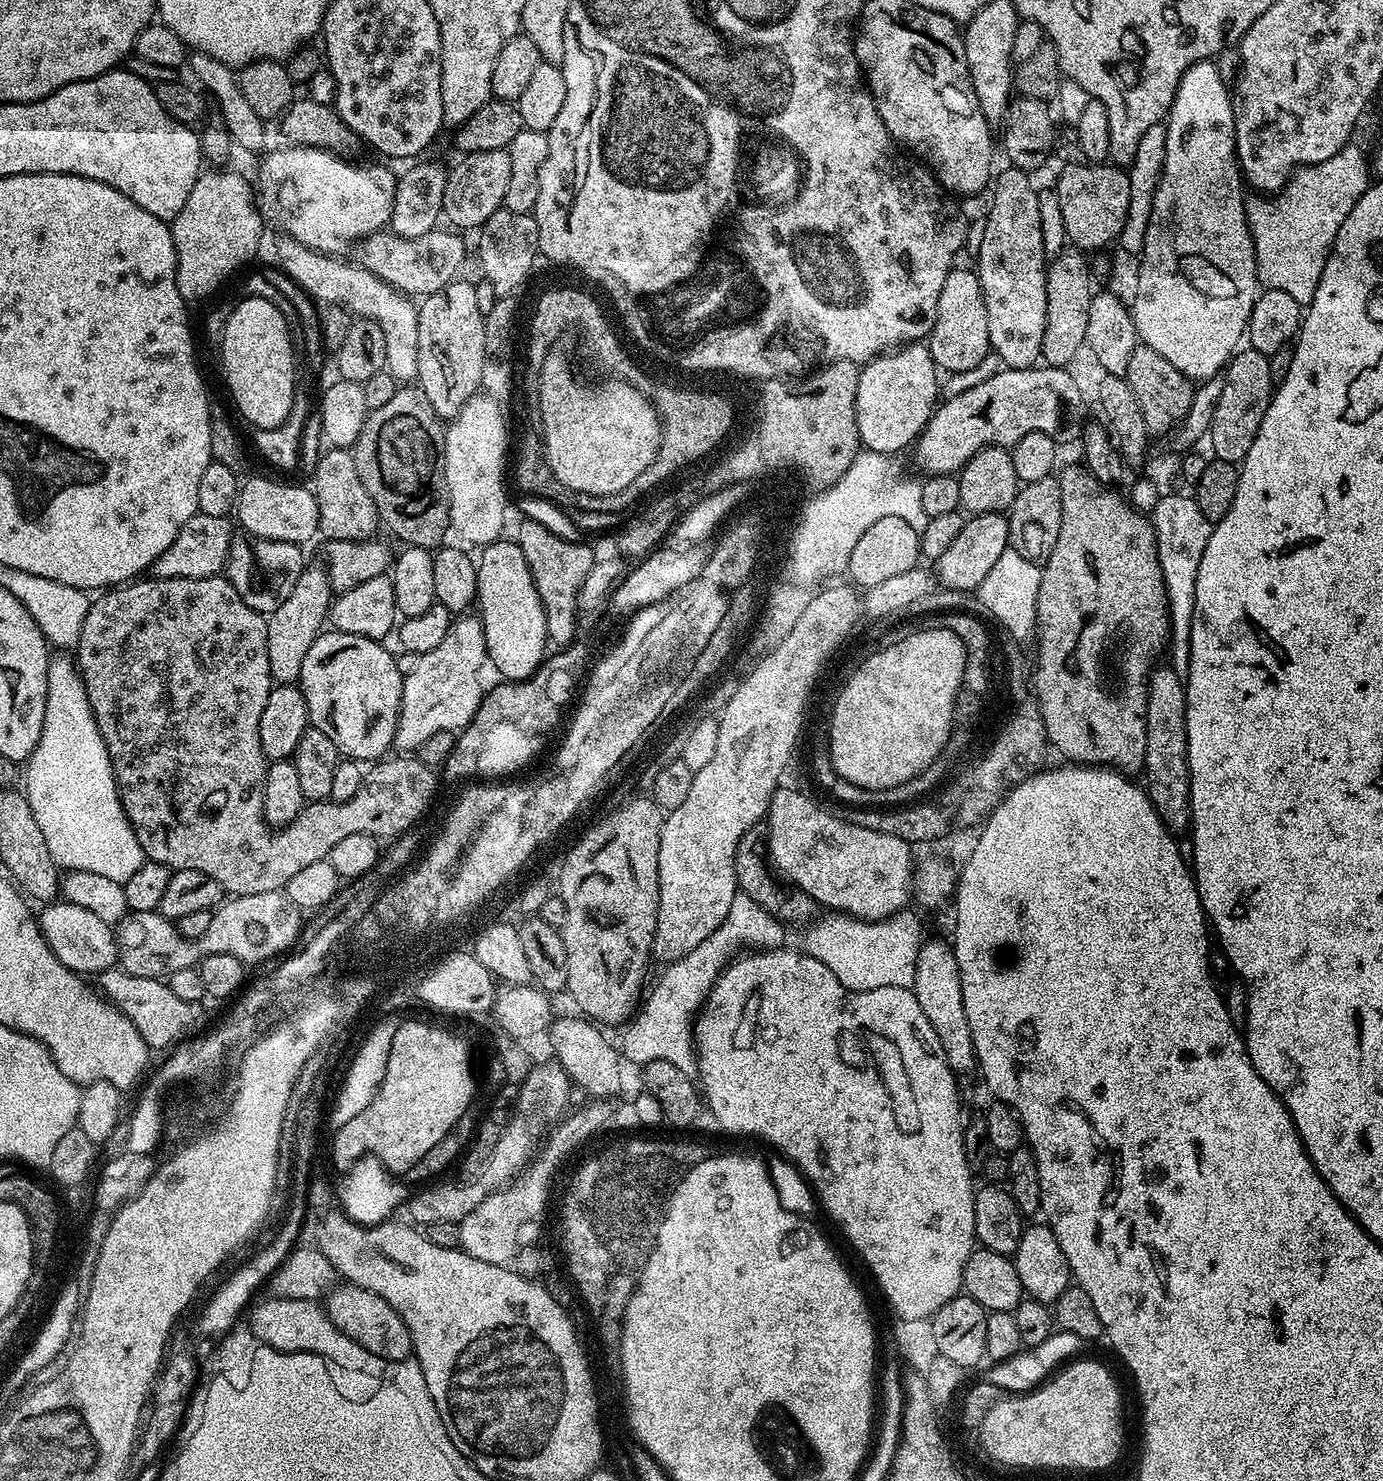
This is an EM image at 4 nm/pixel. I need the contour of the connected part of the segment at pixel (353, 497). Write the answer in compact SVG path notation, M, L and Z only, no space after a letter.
M349 449L324 450L312 472L310 491L318 502L318 532L321 537L325 536L325 541L370 540L377 535L376 527L379 529L382 521L374 506L374 498L370 498L366 486L362 486L362 478L358 478L356 457Z

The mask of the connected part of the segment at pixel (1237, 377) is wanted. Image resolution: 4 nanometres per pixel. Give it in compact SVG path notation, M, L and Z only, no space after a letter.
M1244 346L1233 355L1223 369L1224 385L1222 386L1222 394L1218 398L1218 406L1214 406L1214 418L1210 429L1210 441L1212 440L1211 455L1215 459L1239 465L1246 458L1250 446L1254 446L1254 438L1258 434L1258 426L1262 426L1262 418L1266 414L1268 404L1272 401L1272 393L1274 391L1272 363L1273 361L1269 357L1262 355L1258 350L1254 350L1250 346Z

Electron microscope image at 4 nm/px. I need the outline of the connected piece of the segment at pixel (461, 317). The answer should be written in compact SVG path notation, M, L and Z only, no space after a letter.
M457 278L418 304L418 387L441 418L457 416L470 397L481 391L488 356L484 315L478 310L475 283Z

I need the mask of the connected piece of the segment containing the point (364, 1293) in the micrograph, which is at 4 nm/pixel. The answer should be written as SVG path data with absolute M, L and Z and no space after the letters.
M340 1282L327 1293L322 1307L328 1313L330 1322L334 1322L334 1326L342 1330L346 1338L358 1342L358 1346L370 1350L370 1354L383 1360L408 1360L413 1355L408 1327L402 1322L394 1306L386 1302L386 1298L365 1288L359 1288L356 1284Z

